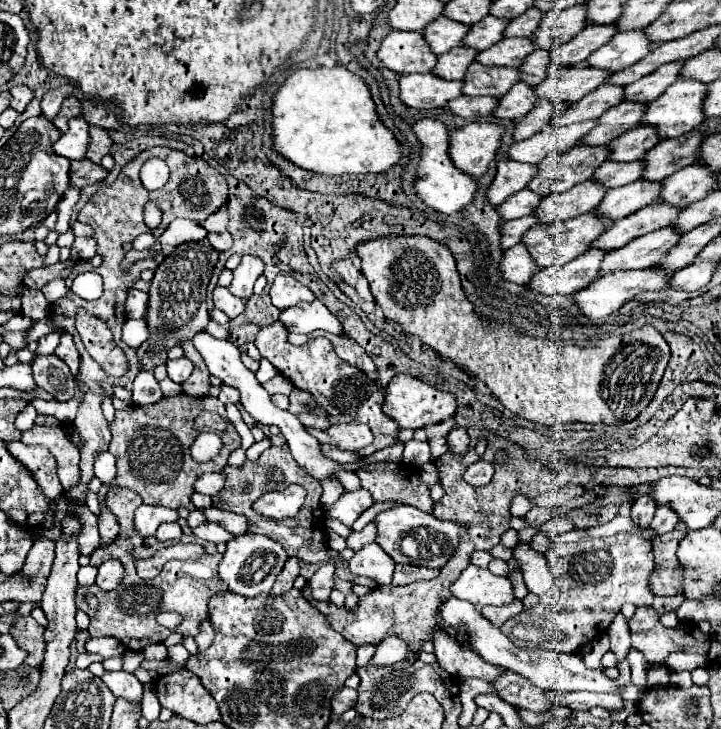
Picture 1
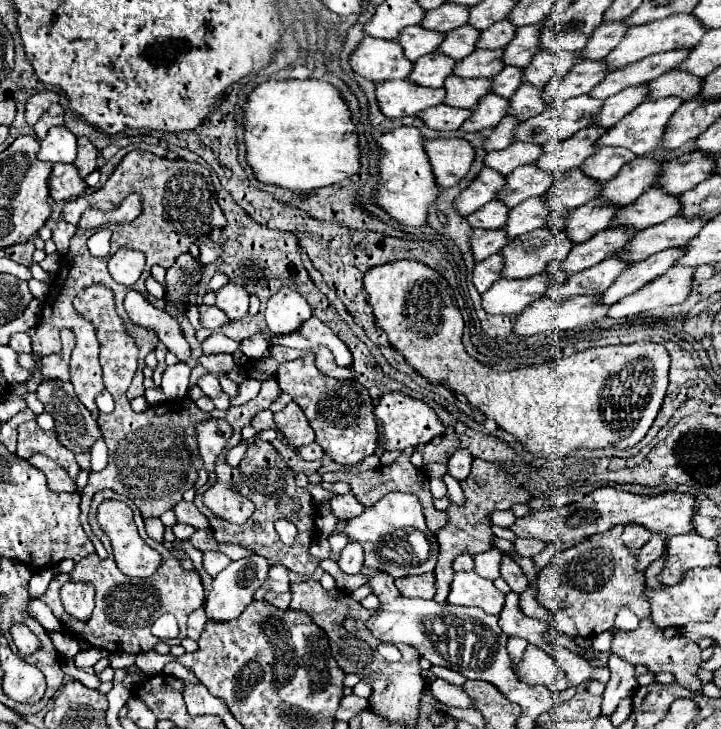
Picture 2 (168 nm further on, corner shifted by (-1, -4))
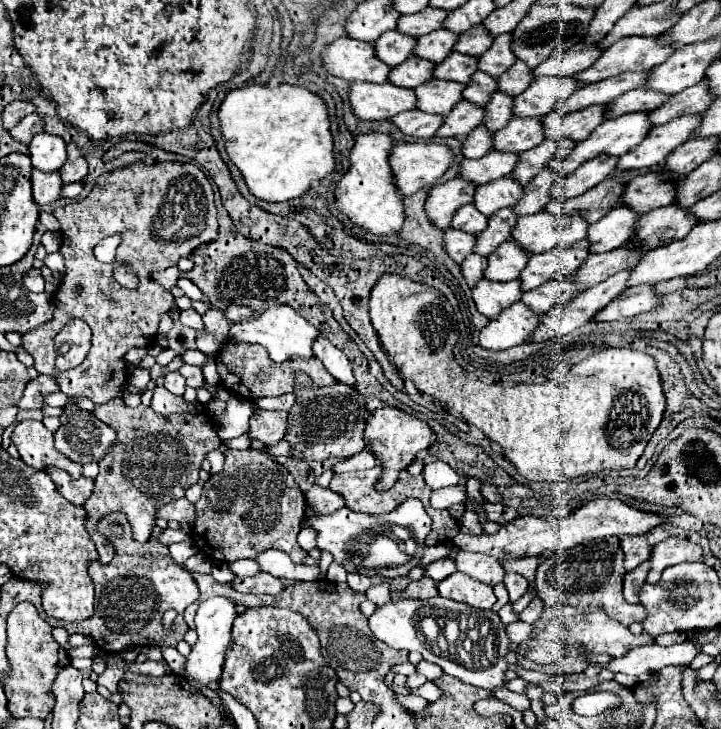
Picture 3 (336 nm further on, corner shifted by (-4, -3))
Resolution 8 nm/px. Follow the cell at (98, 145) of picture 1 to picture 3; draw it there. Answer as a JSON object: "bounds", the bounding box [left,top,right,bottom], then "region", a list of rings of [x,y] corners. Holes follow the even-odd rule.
{"bounds":[60,143,88,183],"region":[[[74,143],[68,145],[68,161],[62,165],[60,173],[62,173],[62,181],[64,181],[64,183],[82,181],[82,179],[88,175],[88,161],[86,161],[86,157],[80,153],[78,145],[74,145]]]}

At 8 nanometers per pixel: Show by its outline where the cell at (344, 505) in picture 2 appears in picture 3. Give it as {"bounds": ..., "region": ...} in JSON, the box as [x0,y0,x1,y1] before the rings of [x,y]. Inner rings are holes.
{"bounds":[306,485,344,515],"region":[[[312,485],[312,489],[306,491],[306,503],[314,505],[316,513],[320,513],[320,515],[334,513],[334,511],[344,507],[344,501],[342,501],[342,497],[336,491],[324,489],[320,485]]]}

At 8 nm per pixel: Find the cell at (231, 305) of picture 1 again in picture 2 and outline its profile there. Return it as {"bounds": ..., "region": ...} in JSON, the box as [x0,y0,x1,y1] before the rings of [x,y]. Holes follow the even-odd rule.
{"bounds":[199,306,229,330],"region":[[[199,306],[199,322],[203,328],[211,328],[211,330],[217,330],[225,324],[229,324],[227,316],[223,316],[223,312],[219,312],[219,308],[213,308],[213,306]]]}

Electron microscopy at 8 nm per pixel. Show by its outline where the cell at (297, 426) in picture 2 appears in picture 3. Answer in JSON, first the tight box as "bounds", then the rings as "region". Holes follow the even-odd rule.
{"bounds":[248,411,288,445],"region":[[[260,411],[250,419],[248,435],[266,445],[276,445],[286,437],[288,413],[286,411]]]}

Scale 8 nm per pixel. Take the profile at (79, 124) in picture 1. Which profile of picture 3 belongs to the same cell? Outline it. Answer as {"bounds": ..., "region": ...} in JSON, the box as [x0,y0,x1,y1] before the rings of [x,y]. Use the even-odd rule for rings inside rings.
{"bounds":[30,133,66,171],"region":[[[38,133],[30,147],[30,157],[32,157],[32,165],[40,171],[56,171],[62,167],[62,163],[66,163],[66,141],[58,135],[50,135],[50,133]]]}

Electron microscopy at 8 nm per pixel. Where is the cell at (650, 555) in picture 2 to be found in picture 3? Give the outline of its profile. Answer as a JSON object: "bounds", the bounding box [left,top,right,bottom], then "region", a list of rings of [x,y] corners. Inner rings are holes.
{"bounds":[624,559,650,603],"region":[[[646,559],[646,563],[640,563],[638,569],[626,573],[626,577],[624,577],[624,599],[628,603],[638,601],[638,593],[640,593],[640,587],[646,583],[648,569],[650,569],[650,559]]]}

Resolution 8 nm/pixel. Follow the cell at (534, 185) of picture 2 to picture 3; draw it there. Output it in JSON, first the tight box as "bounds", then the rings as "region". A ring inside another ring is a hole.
{"bounds":[474,175,522,215],"region":[[[512,175],[502,177],[498,181],[490,181],[486,185],[480,185],[474,195],[474,205],[484,215],[494,215],[494,211],[512,207],[522,199],[522,183],[518,183]]]}

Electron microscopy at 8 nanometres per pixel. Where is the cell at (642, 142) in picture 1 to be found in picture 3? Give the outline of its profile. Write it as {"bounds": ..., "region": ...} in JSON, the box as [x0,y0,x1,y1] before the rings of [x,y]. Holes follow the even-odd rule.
{"bounds":[552,155,618,199],"region":[[[600,155],[598,159],[590,159],[590,163],[582,163],[574,173],[570,173],[564,181],[558,179],[558,183],[552,189],[552,195],[556,199],[570,199],[586,193],[588,189],[596,187],[600,181],[604,181],[608,175],[614,173],[614,167],[618,165],[618,159],[610,159],[610,155]]]}

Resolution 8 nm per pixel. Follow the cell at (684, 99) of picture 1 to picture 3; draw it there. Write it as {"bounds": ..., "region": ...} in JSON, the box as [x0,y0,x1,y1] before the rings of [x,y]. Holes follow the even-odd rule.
{"bounds":[550,111,652,175],"region":[[[636,111],[632,115],[620,115],[620,117],[614,117],[614,119],[606,119],[596,131],[592,131],[592,135],[586,141],[580,141],[568,157],[556,157],[550,163],[550,169],[554,169],[558,175],[570,175],[584,161],[594,159],[602,153],[622,157],[626,151],[632,151],[634,147],[638,147],[638,143],[642,143],[642,139],[646,139],[646,135],[650,133],[650,127],[652,125],[650,125],[650,113],[648,111]]]}

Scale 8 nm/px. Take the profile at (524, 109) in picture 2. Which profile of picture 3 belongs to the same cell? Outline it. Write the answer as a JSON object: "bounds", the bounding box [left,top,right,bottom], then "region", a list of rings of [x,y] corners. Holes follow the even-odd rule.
{"bounds":[484,91,514,131],"region":[[[500,91],[500,93],[492,95],[490,103],[486,105],[486,111],[488,111],[488,115],[484,119],[484,125],[490,131],[498,131],[498,129],[506,127],[508,119],[514,117],[514,97],[502,95],[502,91]]]}

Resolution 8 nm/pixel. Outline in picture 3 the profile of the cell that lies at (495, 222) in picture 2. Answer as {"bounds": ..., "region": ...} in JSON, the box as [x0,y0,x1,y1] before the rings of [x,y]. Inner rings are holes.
{"bounds":[450,205,486,235],"region":[[[466,205],[466,207],[458,209],[450,227],[478,235],[478,231],[486,229],[486,215],[482,215],[474,205]]]}

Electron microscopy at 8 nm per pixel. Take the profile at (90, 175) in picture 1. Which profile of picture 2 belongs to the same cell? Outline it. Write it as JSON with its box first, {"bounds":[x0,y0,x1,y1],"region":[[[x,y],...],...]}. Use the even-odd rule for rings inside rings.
{"bounds":[47,164,87,200],"region":[[[53,164],[47,184],[51,200],[71,200],[87,188],[83,178],[79,178],[79,174],[75,172],[73,164]]]}

